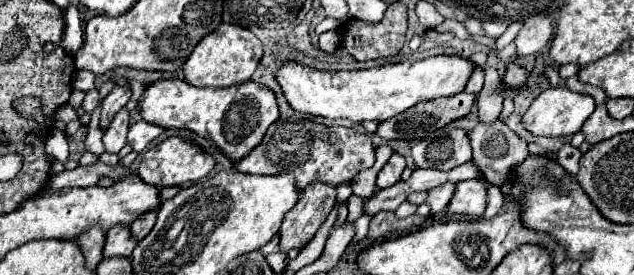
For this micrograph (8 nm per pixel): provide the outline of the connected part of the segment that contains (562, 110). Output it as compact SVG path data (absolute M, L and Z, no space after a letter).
M559 86L559 88L543 90L533 100L529 110L523 114L521 122L523 122L523 128L527 132L531 132L533 136L557 138L557 136L569 136L569 134L579 132L583 122L593 114L593 110L595 110L595 102L593 102L591 96L583 96L583 94L577 94L577 92L571 92L565 86Z

